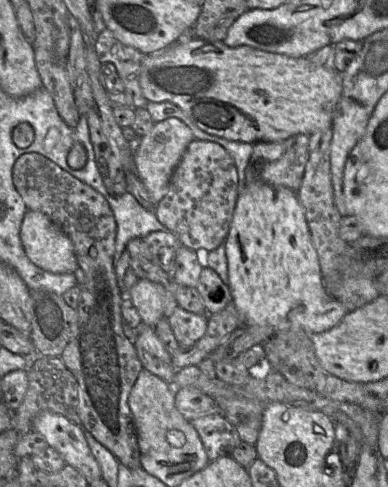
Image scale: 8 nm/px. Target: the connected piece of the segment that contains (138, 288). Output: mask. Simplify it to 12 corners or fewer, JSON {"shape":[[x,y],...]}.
{"shape":[[138,279],[128,292],[144,324],[165,317],[167,292]]}

